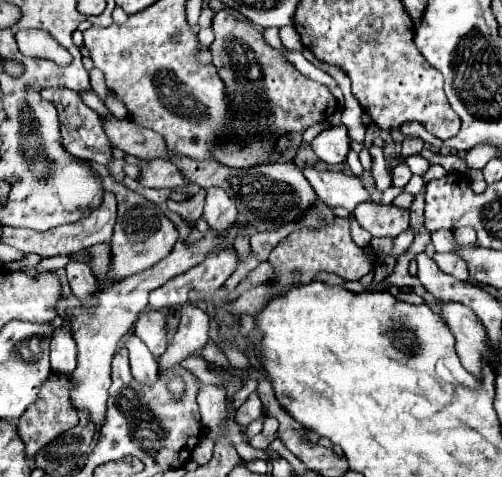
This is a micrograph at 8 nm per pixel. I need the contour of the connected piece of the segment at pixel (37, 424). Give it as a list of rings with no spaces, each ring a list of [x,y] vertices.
[[[51,374],[49,380],[43,384],[39,398],[35,404],[31,404],[23,416],[17,422],[17,434],[21,436],[23,444],[25,444],[25,454],[27,458],[33,458],[43,446],[47,446],[47,442],[53,442],[59,434],[63,434],[65,430],[73,428],[79,422],[77,410],[71,406],[69,402],[69,384],[67,384],[67,376],[65,374]]]

